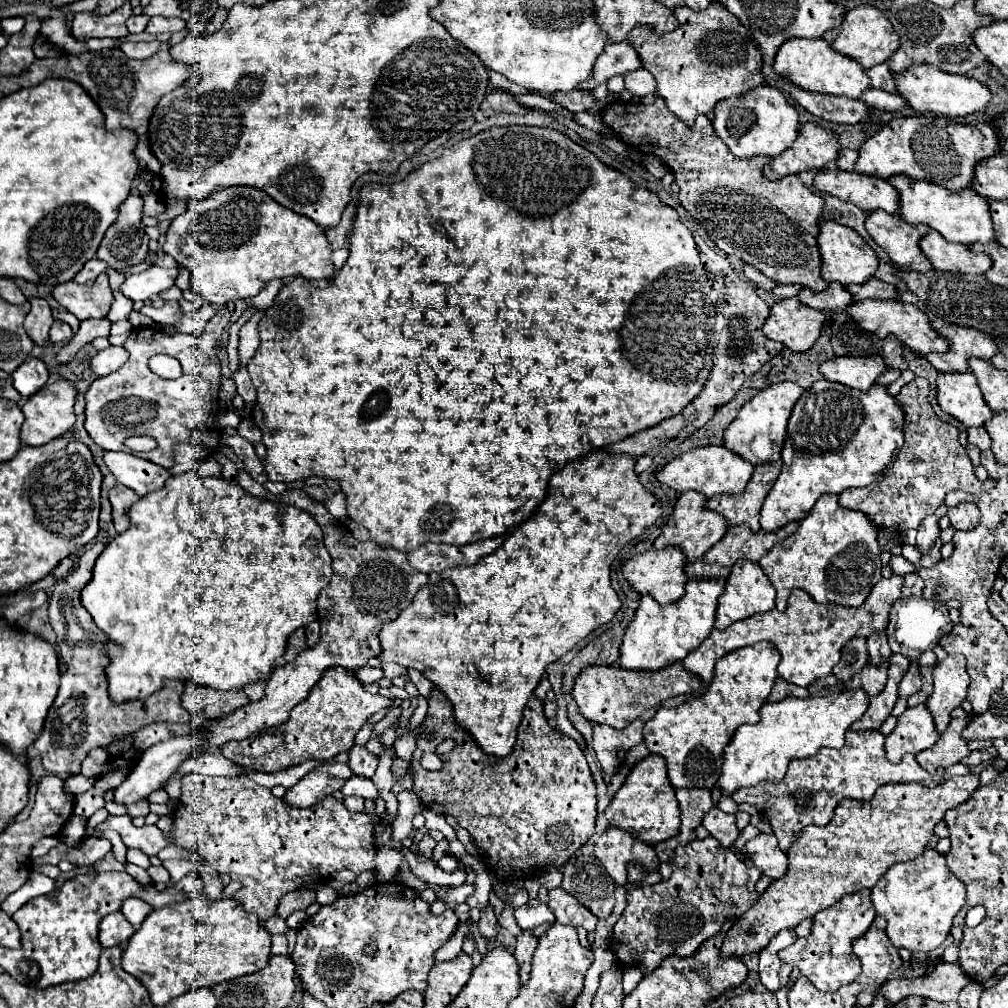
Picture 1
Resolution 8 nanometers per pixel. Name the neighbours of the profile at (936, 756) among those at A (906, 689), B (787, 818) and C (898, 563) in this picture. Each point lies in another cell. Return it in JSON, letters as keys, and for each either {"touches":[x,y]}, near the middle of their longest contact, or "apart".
{"A":"apart","B":{"touches":[922,766]},"C":"apart"}

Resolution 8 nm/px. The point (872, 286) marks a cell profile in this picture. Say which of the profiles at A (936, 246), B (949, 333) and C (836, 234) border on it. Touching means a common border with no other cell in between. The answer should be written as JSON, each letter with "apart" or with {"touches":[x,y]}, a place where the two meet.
{"A":"apart","B":"apart","C":{"touches":[858,283]}}

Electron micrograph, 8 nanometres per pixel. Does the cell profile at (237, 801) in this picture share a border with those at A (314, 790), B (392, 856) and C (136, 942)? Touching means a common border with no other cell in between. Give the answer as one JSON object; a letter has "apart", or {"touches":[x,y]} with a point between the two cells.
{"A":{"touches":[304,807]},"B":{"touches":[375,861]},"C":{"touches":[247,910]}}

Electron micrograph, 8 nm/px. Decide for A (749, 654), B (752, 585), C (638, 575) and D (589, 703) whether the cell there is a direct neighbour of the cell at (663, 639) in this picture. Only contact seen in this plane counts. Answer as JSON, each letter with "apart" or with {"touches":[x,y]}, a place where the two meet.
{"A":"apart","B":{"touches":[717,603]},"C":{"touches":[669,603]},"D":{"touches":[647,670]}}

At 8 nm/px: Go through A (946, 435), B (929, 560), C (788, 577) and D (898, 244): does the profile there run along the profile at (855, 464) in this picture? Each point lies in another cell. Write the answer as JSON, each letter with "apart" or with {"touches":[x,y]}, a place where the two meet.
{"A":{"touches":[894,456]},"B":"apart","C":{"touches":[816,502]},"D":"apart"}

